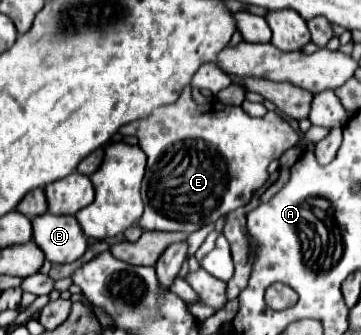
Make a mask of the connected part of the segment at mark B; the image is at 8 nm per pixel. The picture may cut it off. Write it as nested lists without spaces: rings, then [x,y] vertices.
[[[44,213],[32,219],[34,241],[52,263],[72,263],[80,259],[88,241],[72,215]]]

